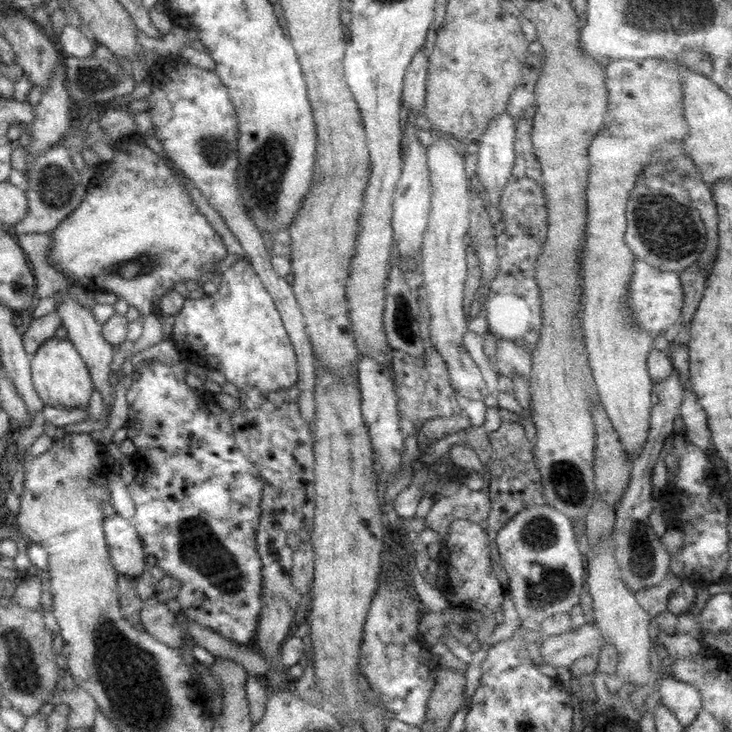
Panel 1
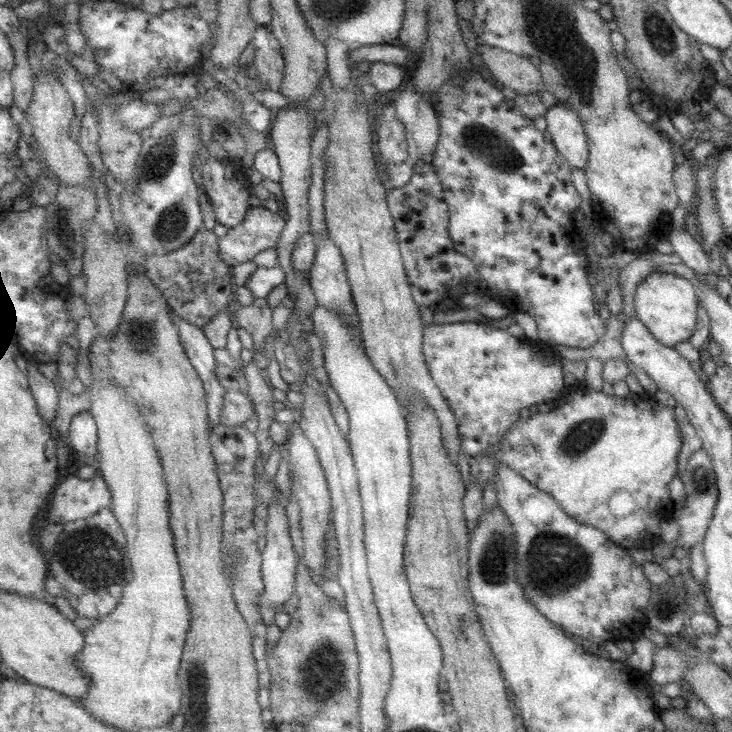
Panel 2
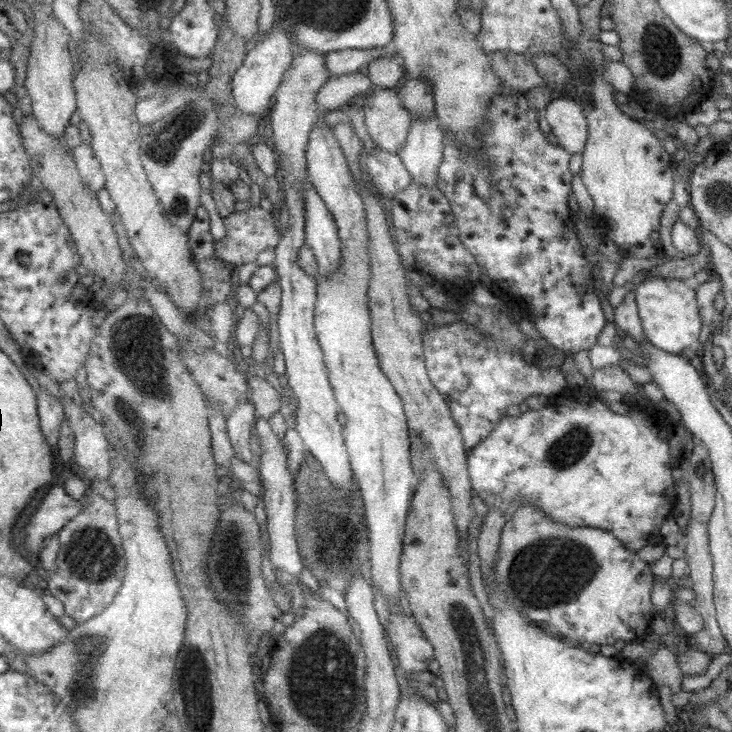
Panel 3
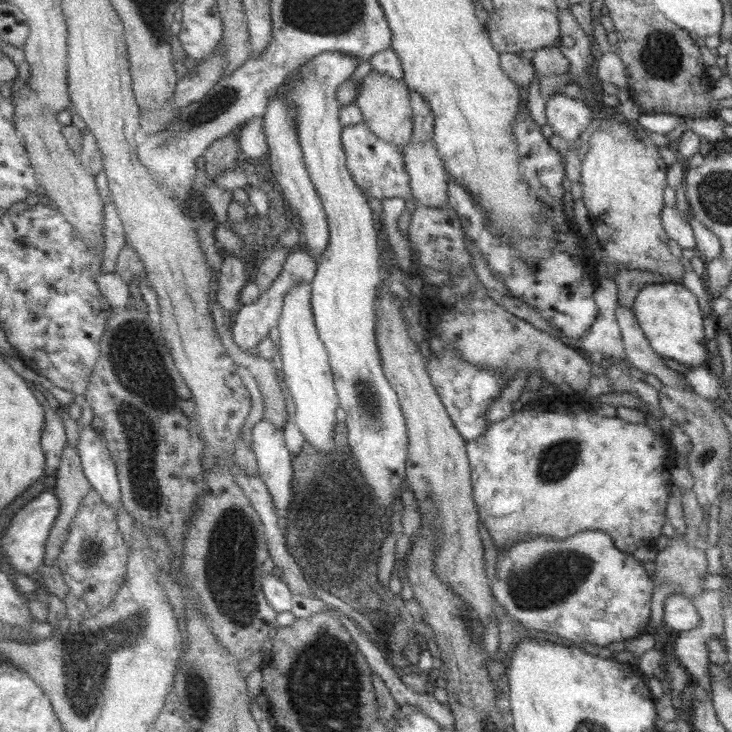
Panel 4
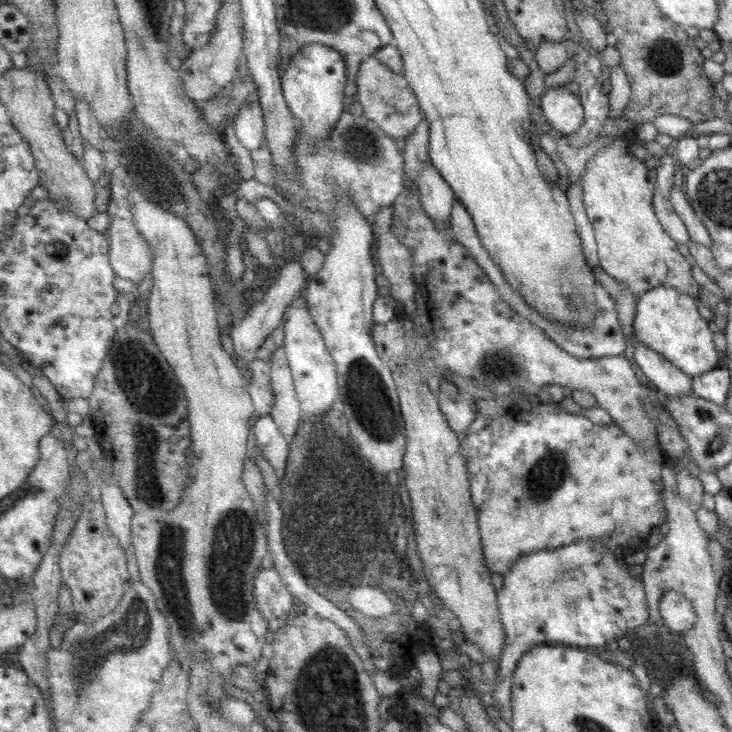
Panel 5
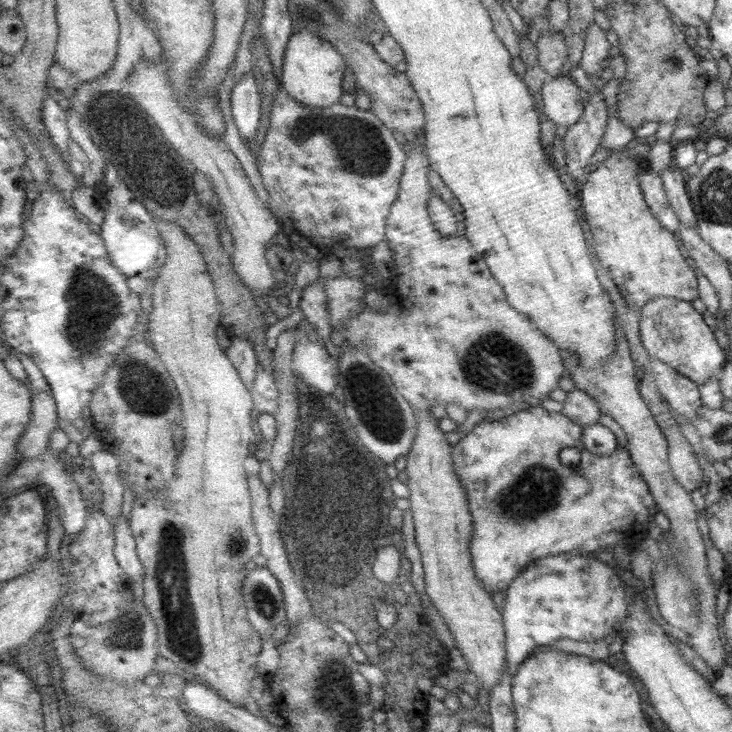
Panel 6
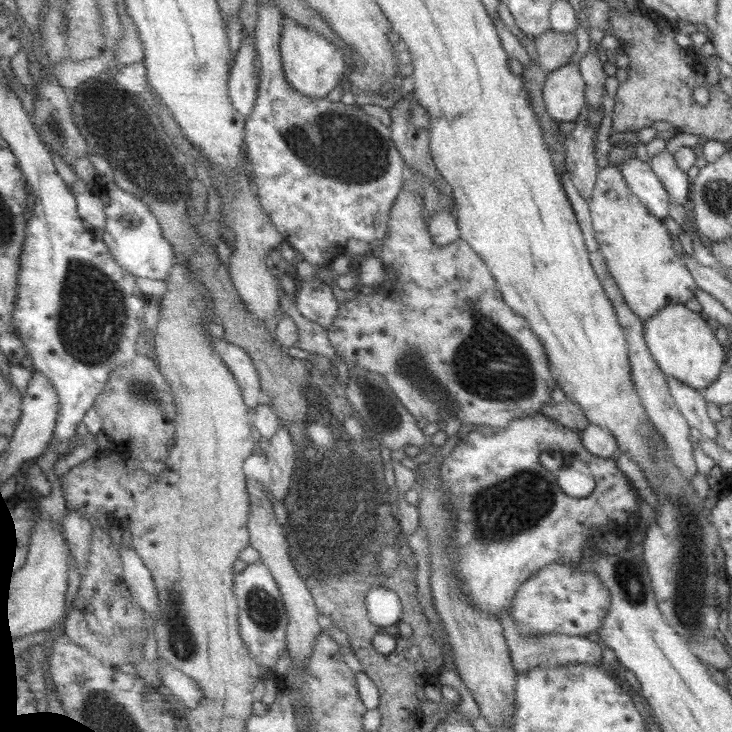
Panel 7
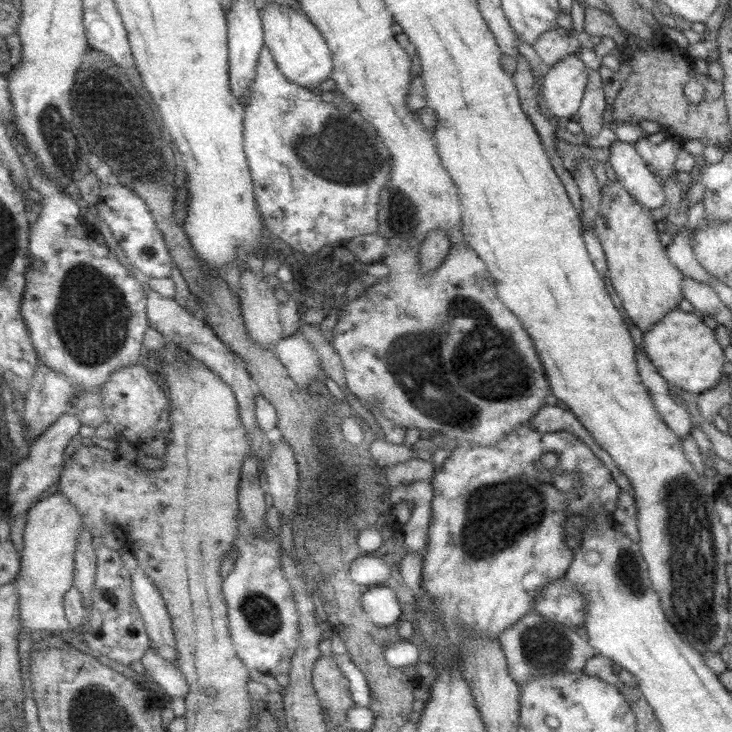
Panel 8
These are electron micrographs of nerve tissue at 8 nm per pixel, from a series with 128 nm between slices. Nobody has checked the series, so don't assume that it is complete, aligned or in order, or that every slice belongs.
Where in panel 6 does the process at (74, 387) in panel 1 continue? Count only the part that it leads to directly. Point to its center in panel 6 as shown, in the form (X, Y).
(670, 330)

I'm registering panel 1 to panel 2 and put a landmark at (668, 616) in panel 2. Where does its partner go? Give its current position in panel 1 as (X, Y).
(116, 64)

